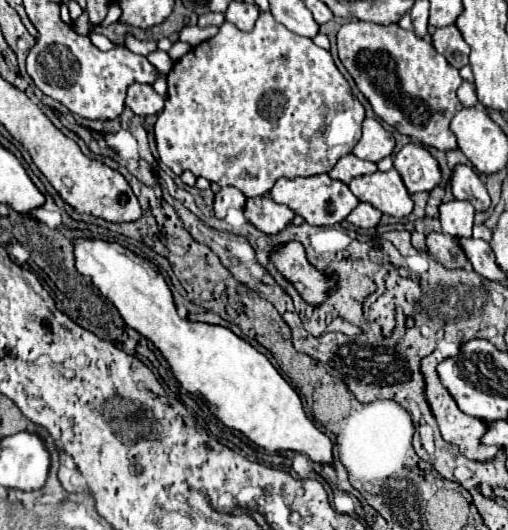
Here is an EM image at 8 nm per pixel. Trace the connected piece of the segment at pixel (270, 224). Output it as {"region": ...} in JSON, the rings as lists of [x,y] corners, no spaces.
{"region":[[[252,197],[246,203],[244,215],[260,231],[274,235],[280,233],[284,227],[288,227],[296,213],[290,207],[272,201],[270,197]]]}

